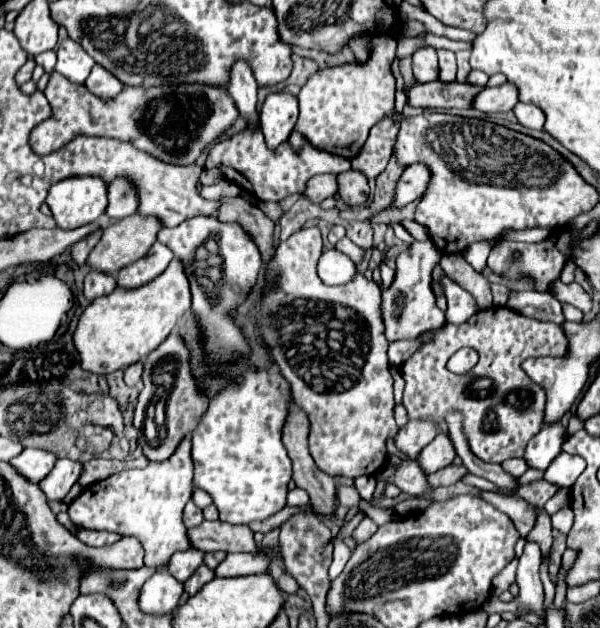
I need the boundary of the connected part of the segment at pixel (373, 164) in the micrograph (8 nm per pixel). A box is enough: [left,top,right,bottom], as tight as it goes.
[352,120,396,178]

